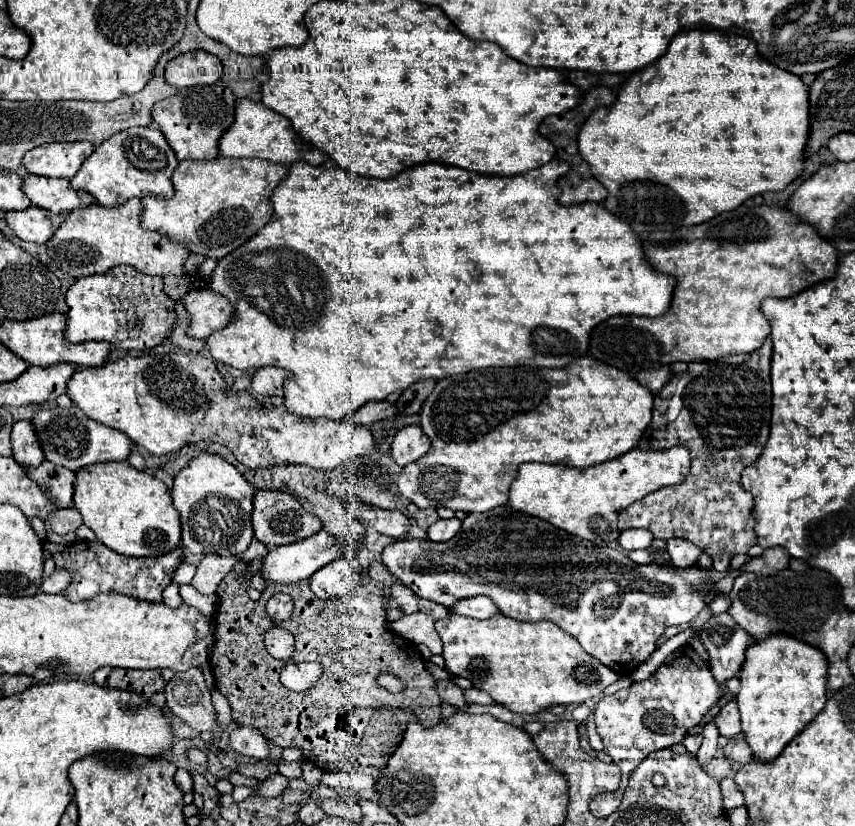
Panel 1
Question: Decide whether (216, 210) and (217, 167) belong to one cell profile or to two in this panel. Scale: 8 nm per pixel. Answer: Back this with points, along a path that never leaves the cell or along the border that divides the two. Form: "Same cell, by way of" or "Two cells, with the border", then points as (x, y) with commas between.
Same cell, by way of (221, 189)

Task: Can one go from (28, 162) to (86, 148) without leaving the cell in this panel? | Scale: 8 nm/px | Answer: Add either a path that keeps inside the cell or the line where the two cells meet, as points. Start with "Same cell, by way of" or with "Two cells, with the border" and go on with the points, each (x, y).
Same cell, by way of (70, 171), (75, 164), (81, 146)

